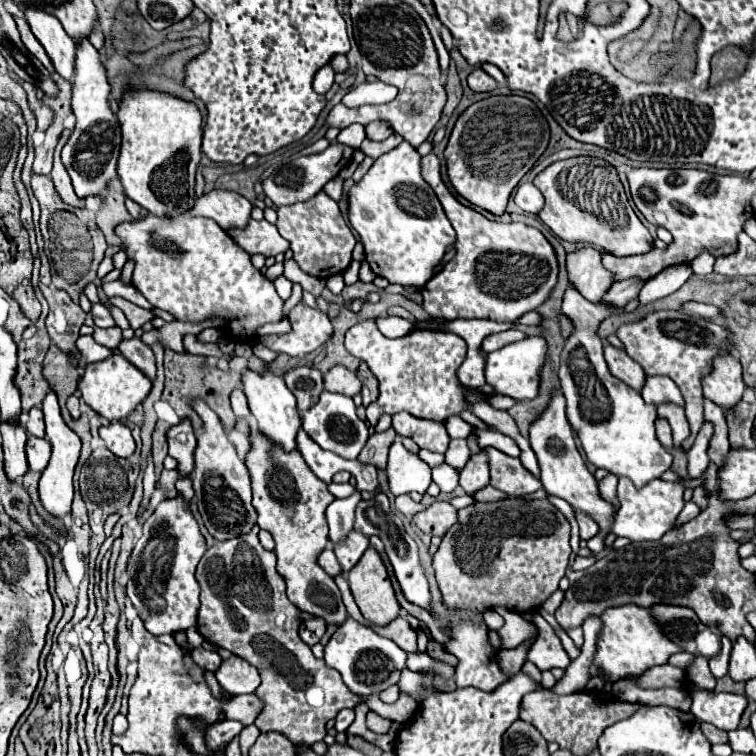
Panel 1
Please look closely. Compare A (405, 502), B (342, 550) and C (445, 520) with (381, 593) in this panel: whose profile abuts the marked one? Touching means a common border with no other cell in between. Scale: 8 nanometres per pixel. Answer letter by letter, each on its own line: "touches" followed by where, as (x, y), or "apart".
A: apart
B: touches (358, 560)
C: apart

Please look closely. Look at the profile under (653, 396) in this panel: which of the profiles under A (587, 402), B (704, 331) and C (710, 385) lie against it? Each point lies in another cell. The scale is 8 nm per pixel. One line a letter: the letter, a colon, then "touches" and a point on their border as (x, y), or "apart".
A: touches (645, 400)
B: touches (673, 381)
C: apart

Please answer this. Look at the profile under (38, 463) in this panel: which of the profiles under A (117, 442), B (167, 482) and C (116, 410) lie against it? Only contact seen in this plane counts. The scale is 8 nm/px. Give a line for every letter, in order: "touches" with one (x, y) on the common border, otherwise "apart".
A: apart
B: apart
C: apart

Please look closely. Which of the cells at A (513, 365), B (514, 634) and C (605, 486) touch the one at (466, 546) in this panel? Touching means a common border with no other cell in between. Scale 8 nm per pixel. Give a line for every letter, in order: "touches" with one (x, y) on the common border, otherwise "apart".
A: apart
B: touches (508, 608)
C: apart

